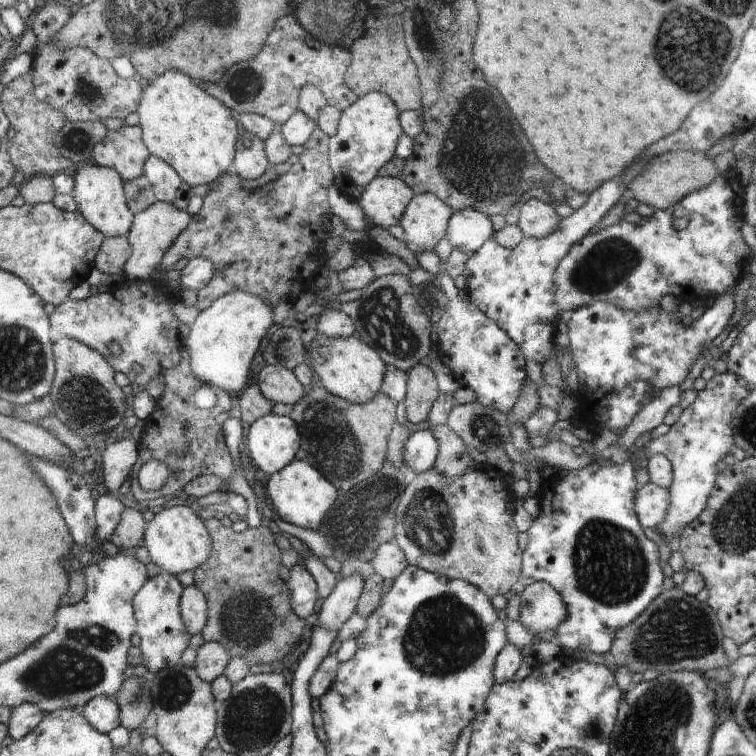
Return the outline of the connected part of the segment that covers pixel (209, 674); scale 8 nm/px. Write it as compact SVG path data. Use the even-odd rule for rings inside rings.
M205 642L199 648L196 670L204 682L214 682L227 673L231 651L222 642Z

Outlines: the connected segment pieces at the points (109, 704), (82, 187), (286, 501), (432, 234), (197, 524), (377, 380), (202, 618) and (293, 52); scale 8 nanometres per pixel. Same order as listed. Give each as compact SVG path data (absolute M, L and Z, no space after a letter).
M96 697L82 711L96 730L106 734L111 734L113 730L119 729L124 724L123 707L117 702L116 697Z
M89 162L78 167L75 175L77 185L73 195L78 201L79 211L108 237L128 235L135 225L136 214L128 202L127 183L120 171Z
M295 459L286 468L272 474L266 486L266 502L274 510L276 517L308 530L319 530L338 498L336 488L326 482L324 476L311 463L304 460Z
M416 194L399 222L404 230L399 241L415 255L435 250L436 244L444 238L446 222L452 214L450 207L435 194Z
M180 505L168 507L155 515L147 526L145 545L164 573L176 575L196 571L206 564L215 550L215 539L211 530L208 530L206 520L198 516L194 508Z
M317 334L306 346L305 353L307 363L320 378L322 387L357 405L371 401L382 389L382 384L386 380L387 364L358 336L330 337Z
M194 583L186 588L181 609L184 624L190 634L200 634L207 628L209 621L209 600L207 594Z
M288 14L274 22L264 50L254 58L236 63L220 82L199 84L236 114L256 113L281 126L294 116L296 104L299 104L298 94L307 85L314 84L327 99L327 104L340 112L355 104L358 97L344 82L344 74L352 62L350 53L345 47L316 41L294 14Z

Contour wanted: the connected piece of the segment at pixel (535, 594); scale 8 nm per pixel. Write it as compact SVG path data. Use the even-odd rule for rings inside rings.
M534 582L520 590L520 622L530 634L555 632L569 612L563 596L548 582Z

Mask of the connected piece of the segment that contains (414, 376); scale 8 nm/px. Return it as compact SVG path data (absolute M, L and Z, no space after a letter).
M419 363L408 370L407 388L403 400L406 408L406 420L411 424L424 422L430 416L434 400L439 394L438 376L430 366Z

